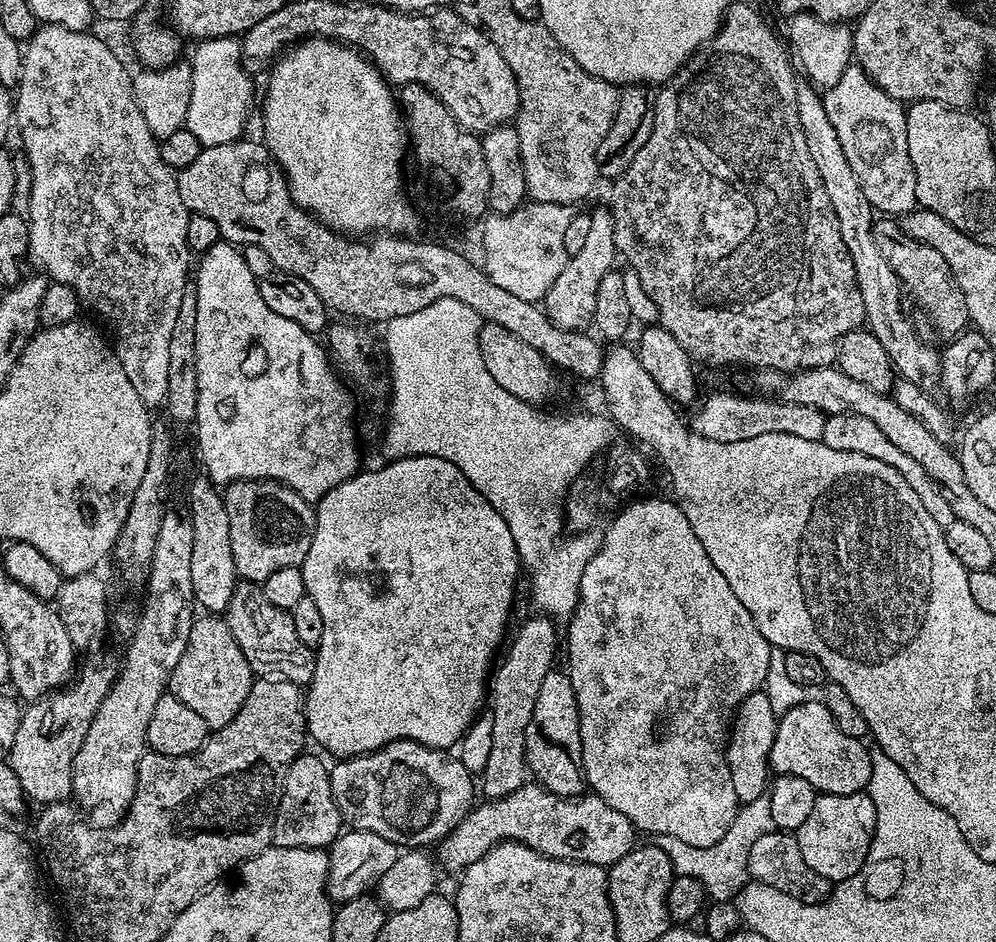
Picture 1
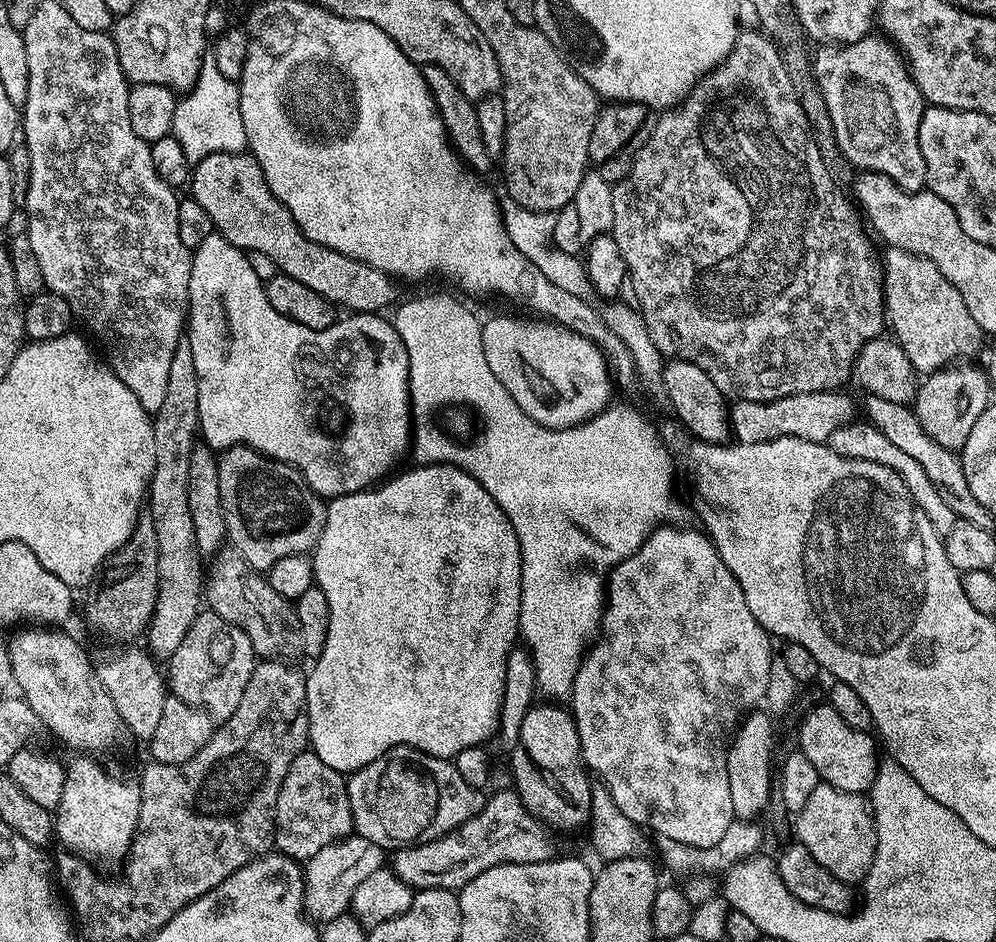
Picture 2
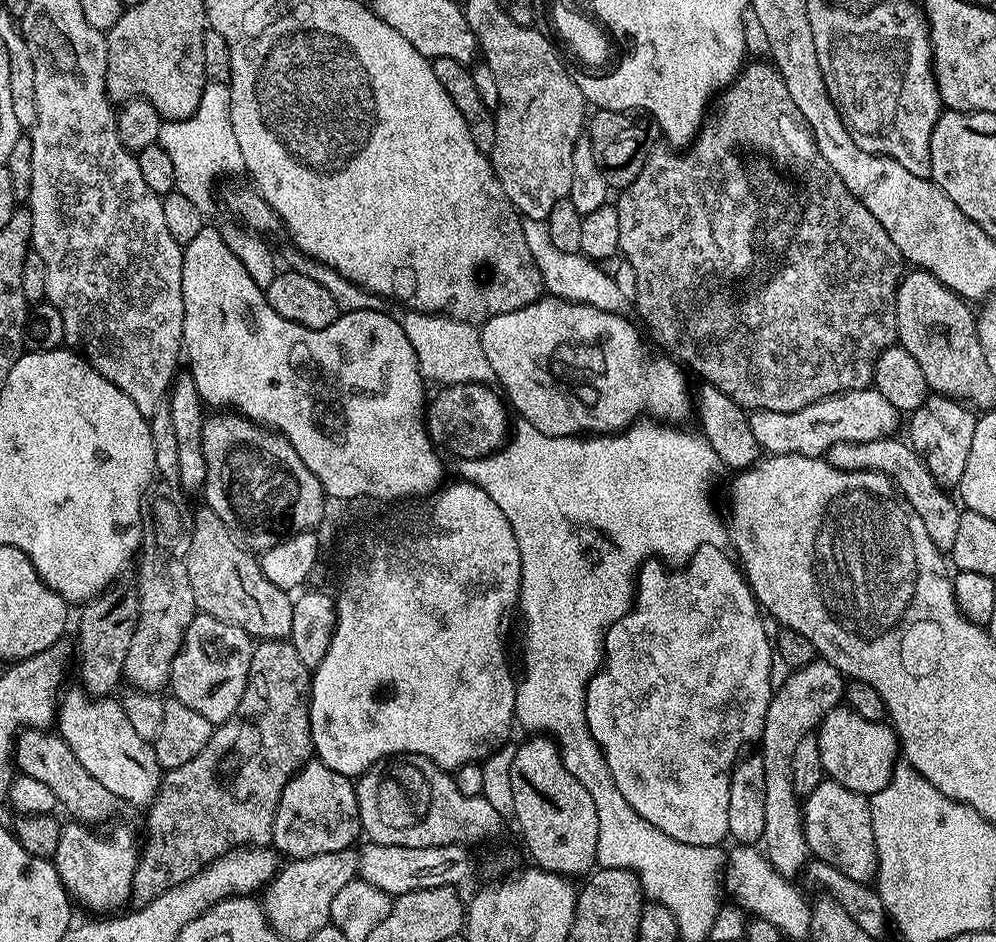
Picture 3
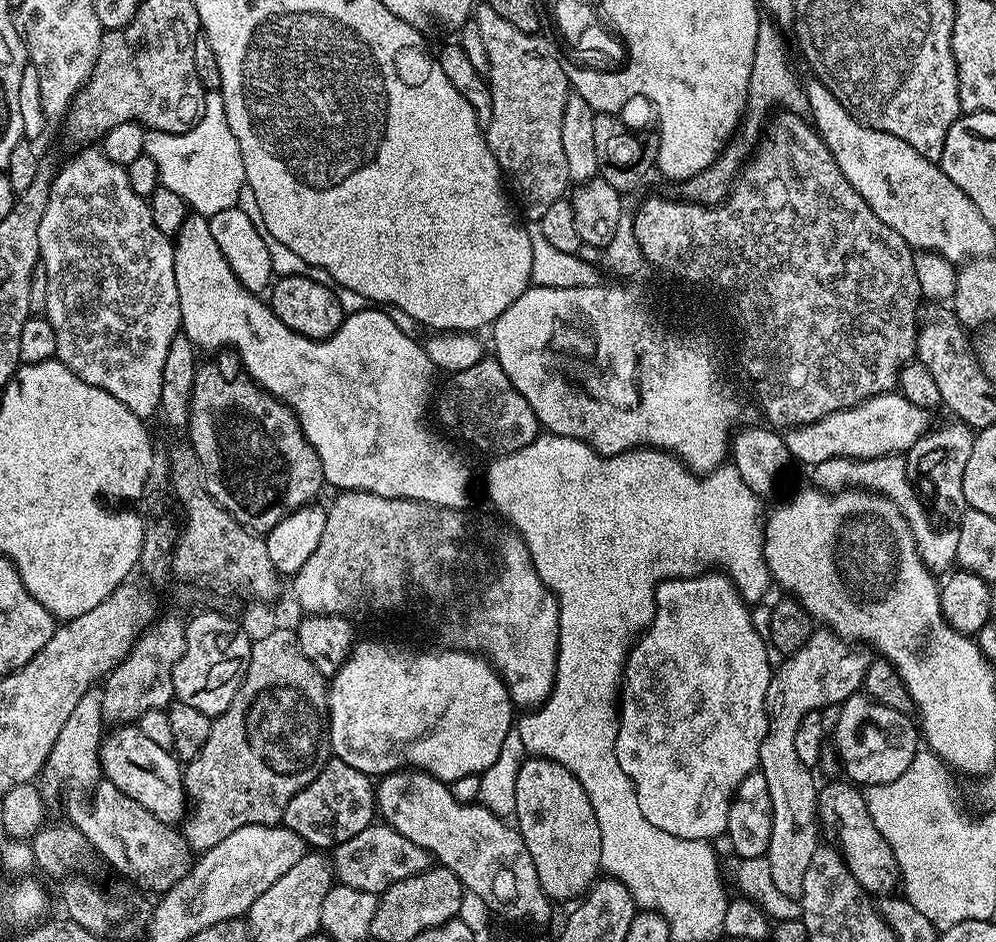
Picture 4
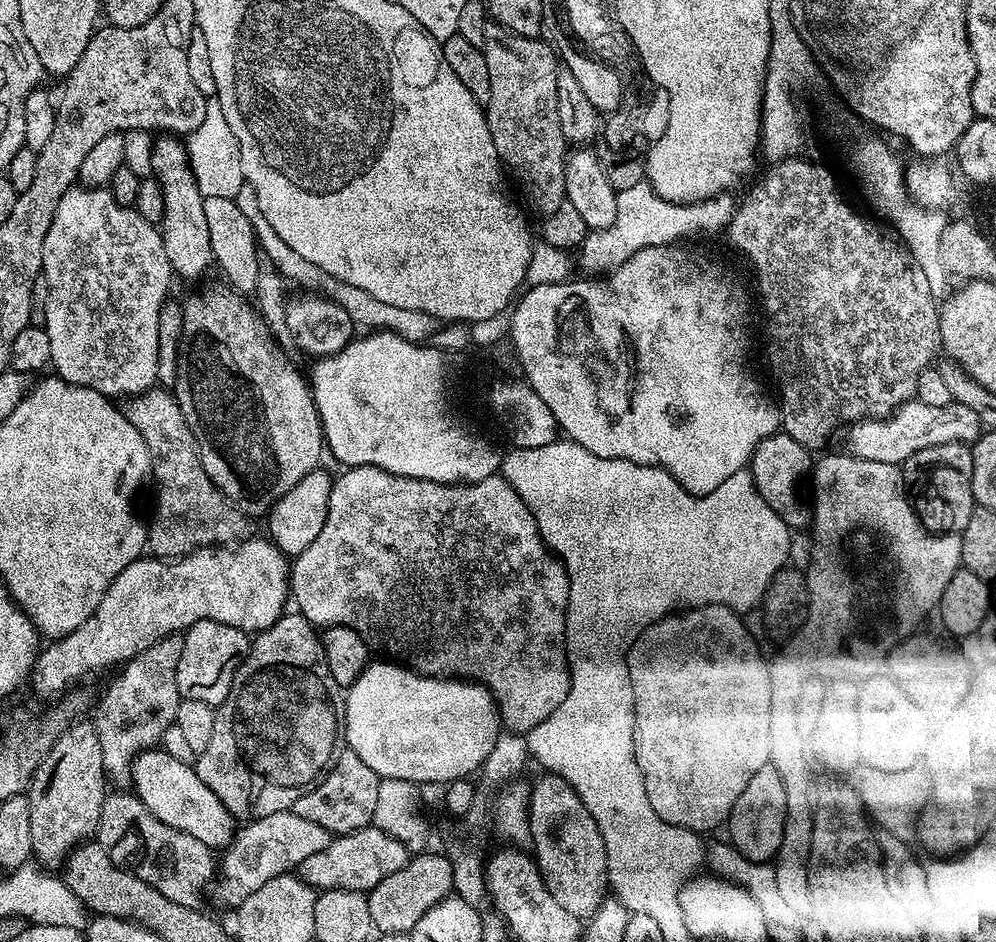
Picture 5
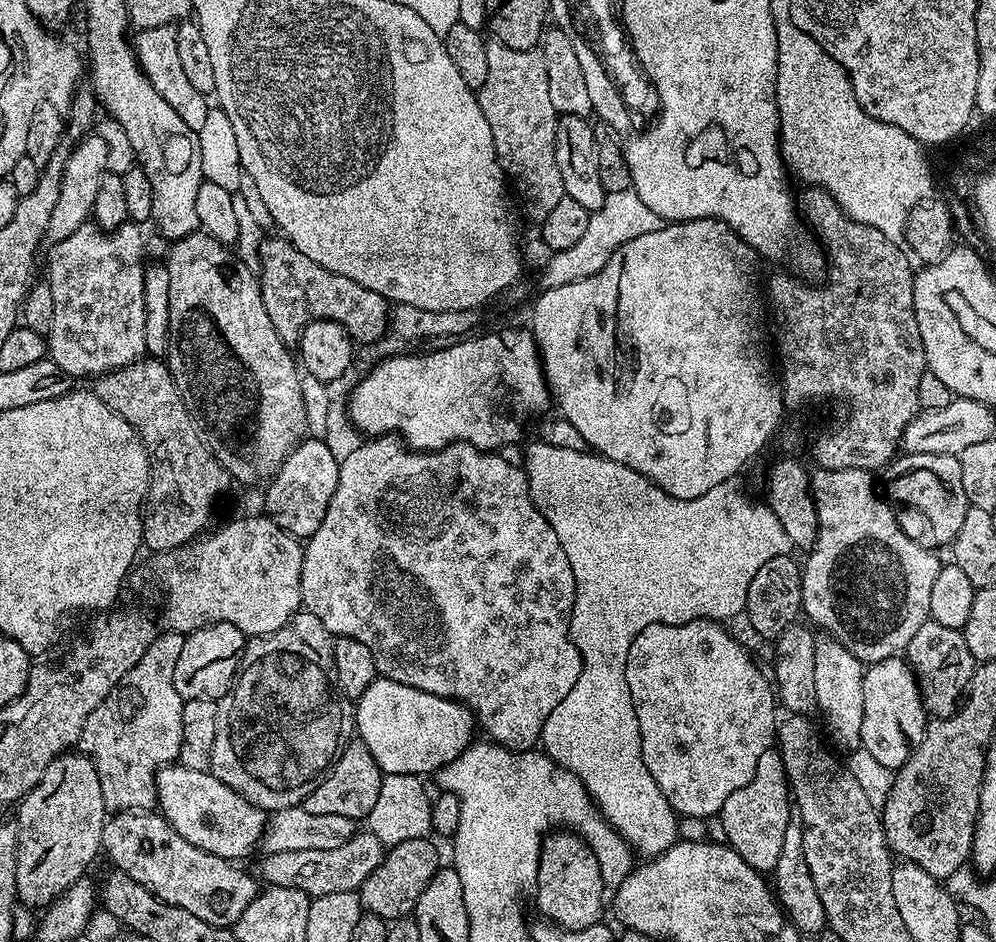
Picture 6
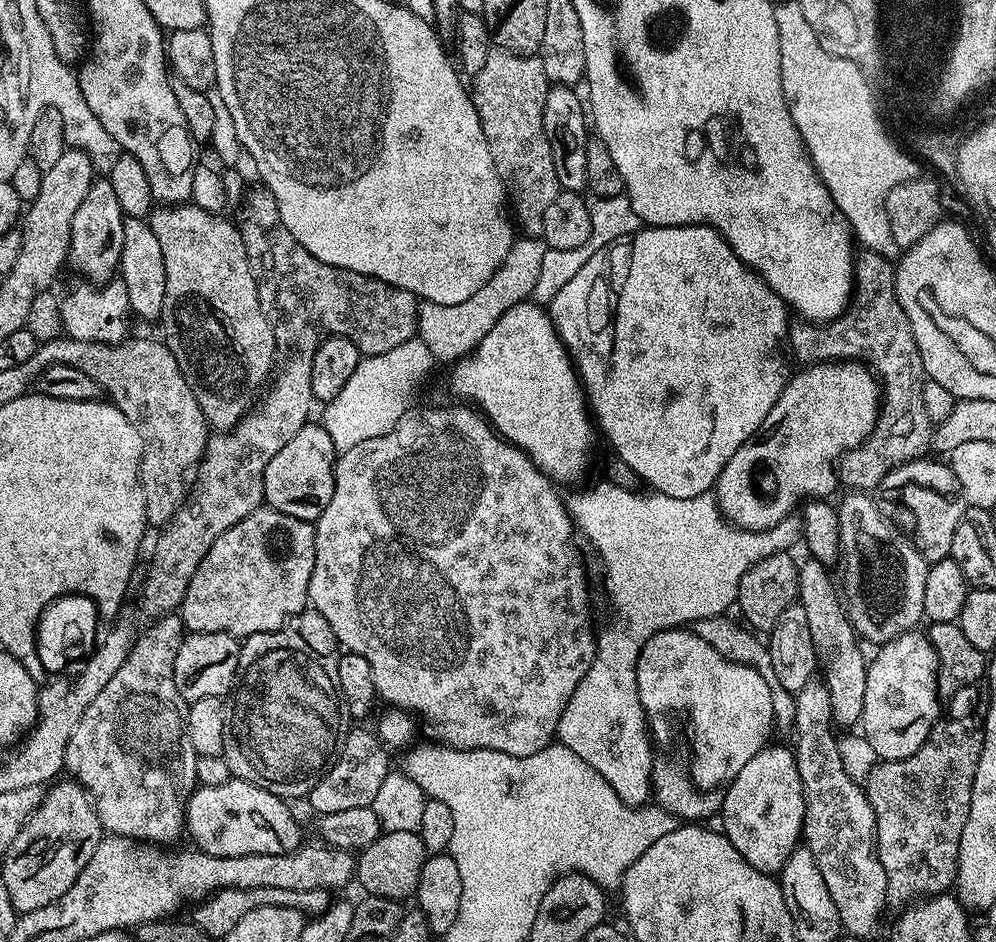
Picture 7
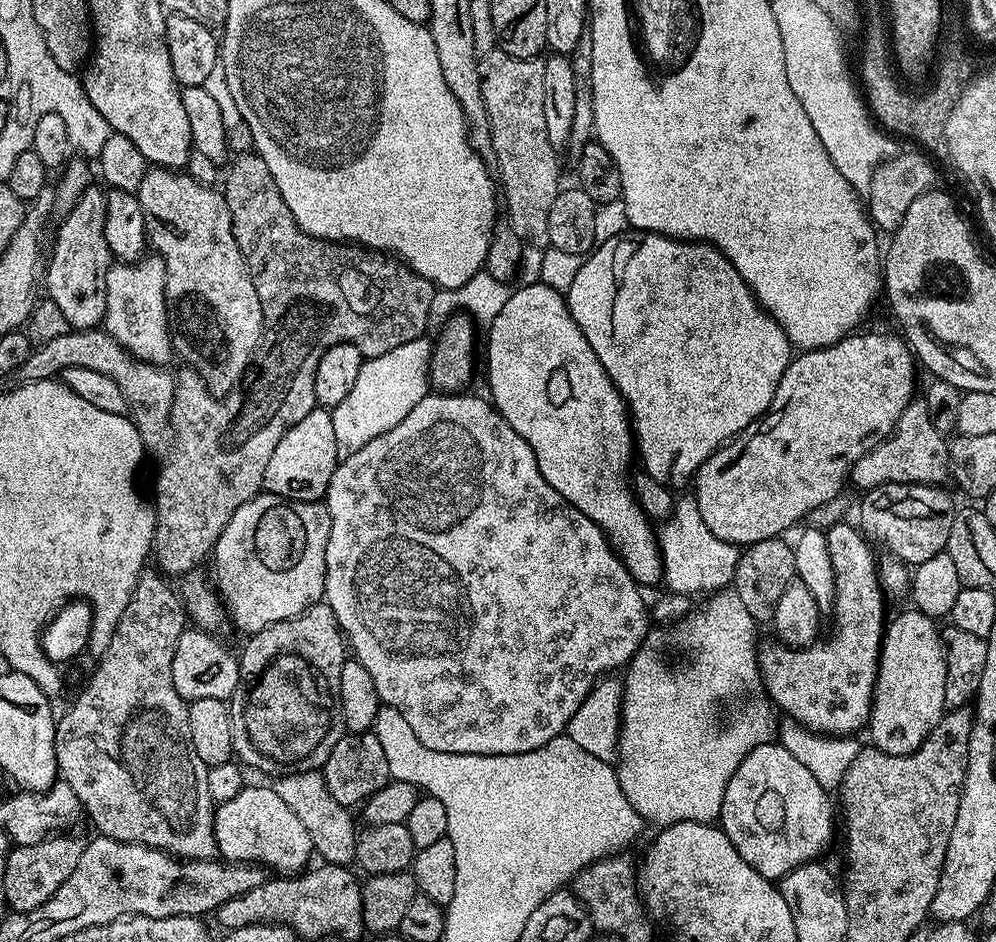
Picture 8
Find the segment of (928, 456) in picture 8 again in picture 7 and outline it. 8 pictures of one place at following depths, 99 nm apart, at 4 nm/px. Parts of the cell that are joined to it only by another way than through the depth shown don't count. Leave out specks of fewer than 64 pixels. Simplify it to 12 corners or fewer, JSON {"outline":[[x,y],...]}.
{"outline":[[854,260],[848,309],[796,323],[801,365],[855,360],[882,389],[872,433],[838,461],[845,489],[879,489],[934,431],[896,270]]}

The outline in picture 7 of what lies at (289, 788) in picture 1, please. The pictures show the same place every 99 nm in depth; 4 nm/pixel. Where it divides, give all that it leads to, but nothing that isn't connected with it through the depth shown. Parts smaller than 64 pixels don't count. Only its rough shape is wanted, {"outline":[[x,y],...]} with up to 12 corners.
{"outline":[[356,726],[310,790],[316,814],[371,808],[389,749]]}

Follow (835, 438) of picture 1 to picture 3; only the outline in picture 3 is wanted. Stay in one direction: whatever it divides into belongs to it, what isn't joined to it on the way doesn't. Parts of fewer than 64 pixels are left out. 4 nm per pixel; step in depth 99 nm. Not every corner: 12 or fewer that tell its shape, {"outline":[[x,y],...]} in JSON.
{"outline":[[907,439],[834,442],[830,466],[882,472],[951,553],[962,508]]}

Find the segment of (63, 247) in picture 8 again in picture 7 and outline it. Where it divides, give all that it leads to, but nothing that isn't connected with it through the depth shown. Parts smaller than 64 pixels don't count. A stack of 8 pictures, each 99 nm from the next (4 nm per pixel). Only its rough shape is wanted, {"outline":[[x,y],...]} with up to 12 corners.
{"outline":[[93,179],[70,222],[67,267],[117,275],[126,217],[114,186]]}

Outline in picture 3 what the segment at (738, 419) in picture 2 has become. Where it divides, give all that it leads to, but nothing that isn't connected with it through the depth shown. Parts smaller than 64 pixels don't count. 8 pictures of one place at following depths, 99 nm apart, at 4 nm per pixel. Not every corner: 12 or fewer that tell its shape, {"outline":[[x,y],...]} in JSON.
{"outline":[[875,386],[749,415],[773,456],[872,442],[902,414]]}

